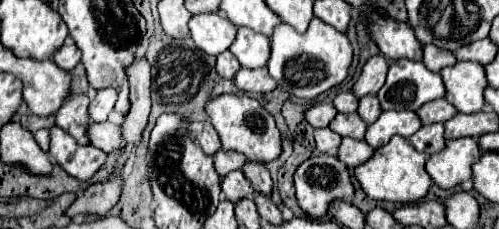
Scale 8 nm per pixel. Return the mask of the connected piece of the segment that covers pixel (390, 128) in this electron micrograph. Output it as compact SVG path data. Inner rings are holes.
M387 110L383 112L377 122L373 122L373 126L367 128L367 136L365 140L369 142L371 148L381 148L389 142L389 138L393 138L395 134L409 138L413 136L419 128L421 128L421 120L415 112L397 112L397 110Z

